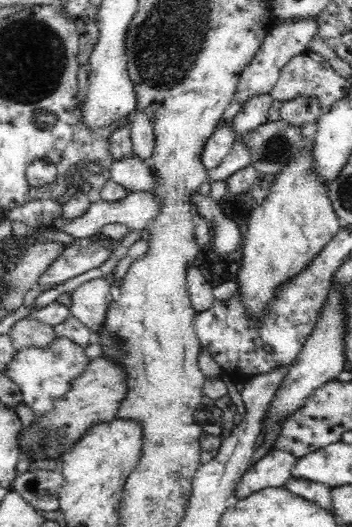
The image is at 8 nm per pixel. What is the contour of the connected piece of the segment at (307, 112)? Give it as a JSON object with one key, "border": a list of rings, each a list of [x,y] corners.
{"border":[[[306,94],[282,101],[279,111],[283,121],[300,127],[308,121],[318,120],[323,113],[318,97]]]}

